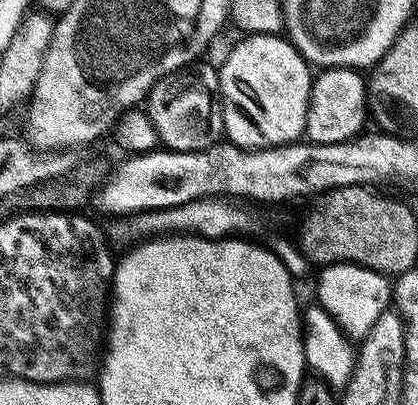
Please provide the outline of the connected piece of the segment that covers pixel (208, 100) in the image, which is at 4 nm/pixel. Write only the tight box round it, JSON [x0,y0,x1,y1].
[146,64,225,154]

